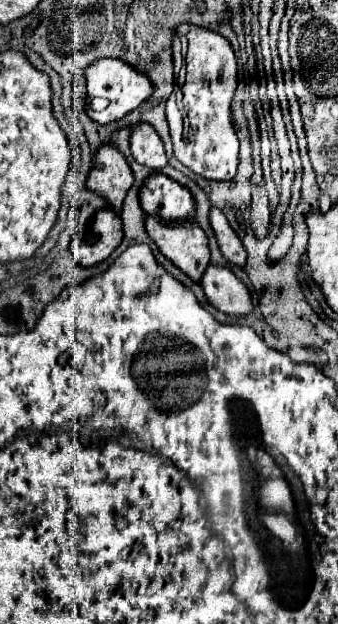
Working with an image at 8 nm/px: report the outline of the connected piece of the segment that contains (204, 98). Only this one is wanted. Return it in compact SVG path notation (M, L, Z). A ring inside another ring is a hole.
M179 24L173 38L173 64L177 72L175 72L175 90L167 102L167 122L171 128L175 158L183 166L187 166L189 170L207 180L231 180L239 164L239 138L235 134L235 124L231 118L231 100L237 90L237 56L231 44L223 36L193 24ZM181 36L189 38L187 40L189 52L185 56L181 52Z

